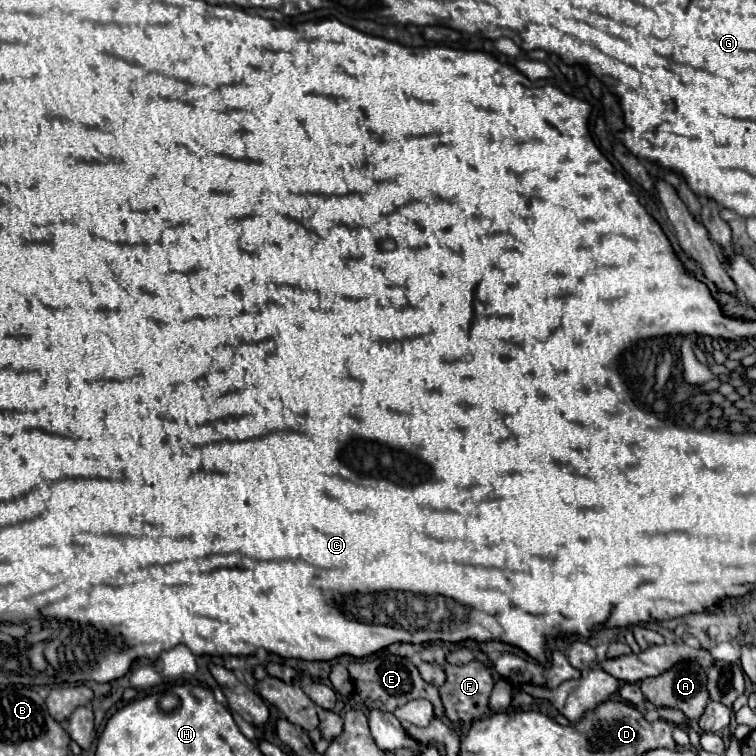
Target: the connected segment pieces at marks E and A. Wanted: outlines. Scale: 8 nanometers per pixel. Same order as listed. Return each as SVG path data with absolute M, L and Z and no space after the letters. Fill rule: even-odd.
M378 652L378 654L372 654L368 658L352 660L350 666L348 666L348 672L350 672L352 680L354 680L358 696L364 700L364 704L368 708L394 712L398 706L404 706L410 700L426 698L426 700L430 700L434 704L436 718L446 720L438 688L428 684L428 682L424 682L420 672L418 672L418 668L408 658L402 658L402 656L396 656L396 654L388 654L388 652Z
M684 660L676 666L672 666L668 672L660 674L660 676L650 676L648 680L642 680L640 688L652 704L656 704L658 708L662 708L662 706L678 708L678 710L684 712L684 716L688 720L700 718L706 704L708 704L708 700L710 700L708 690L706 690L706 668L696 664L694 660Z

